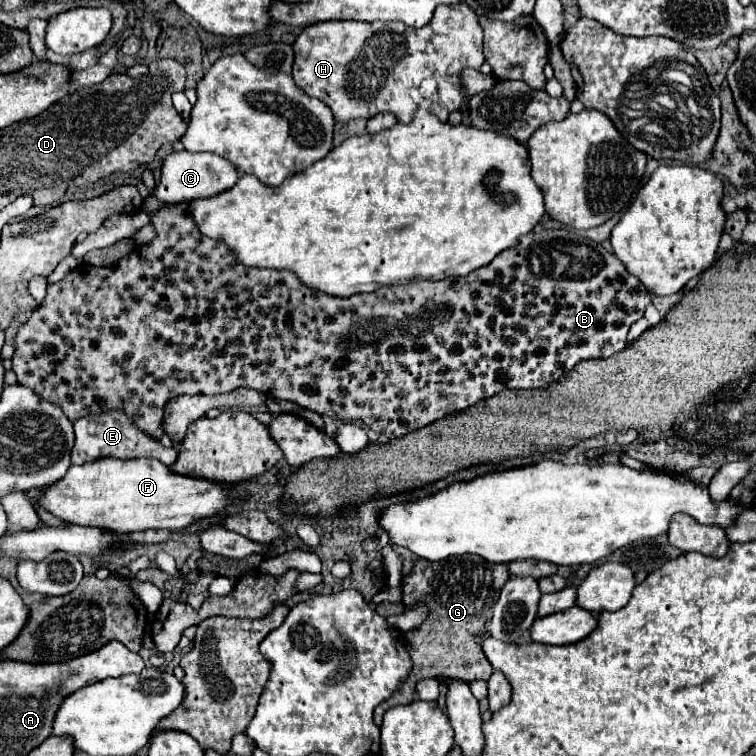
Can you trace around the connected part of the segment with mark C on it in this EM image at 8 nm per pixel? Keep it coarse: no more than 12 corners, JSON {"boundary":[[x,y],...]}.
{"boundary":[[170,153],[146,199],[174,205],[214,197],[240,173],[214,153]]}

